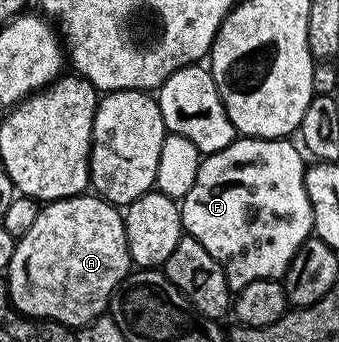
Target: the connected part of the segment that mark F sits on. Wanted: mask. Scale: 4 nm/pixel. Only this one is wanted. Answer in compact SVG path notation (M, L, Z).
M235 138L232 145L214 155L205 156L199 162L196 181L180 200L185 234L200 241L200 245L204 245L204 249L216 257L232 289L240 289L257 279L281 280L300 245L311 238L314 214L306 192L307 164L302 163L303 152L290 142L289 138Z

